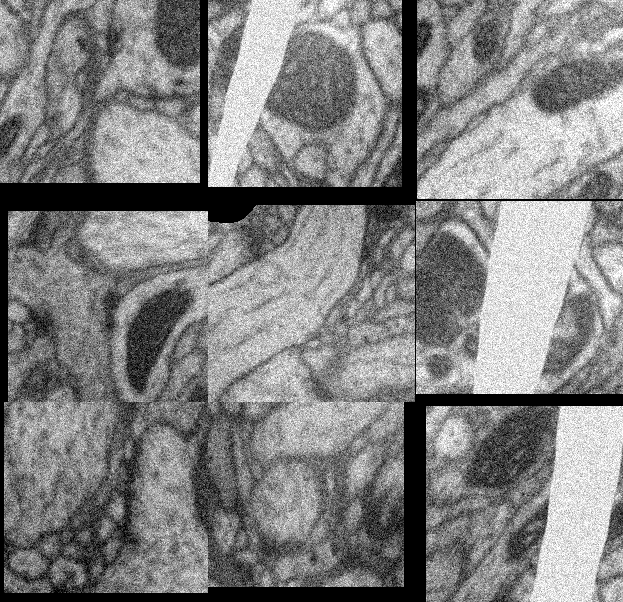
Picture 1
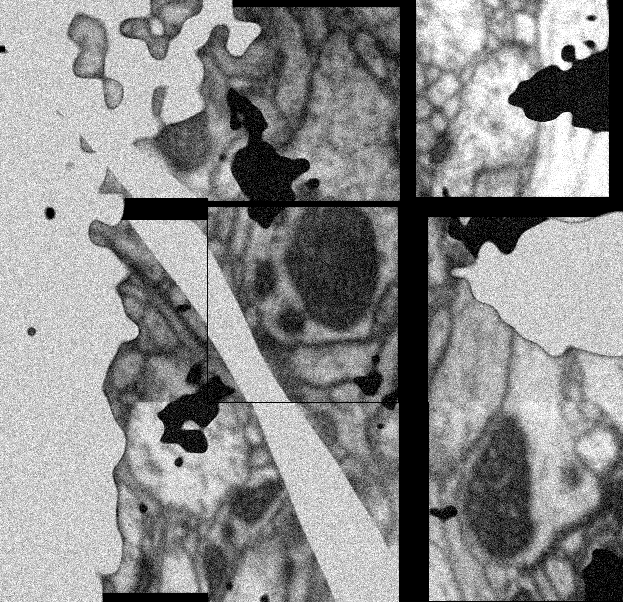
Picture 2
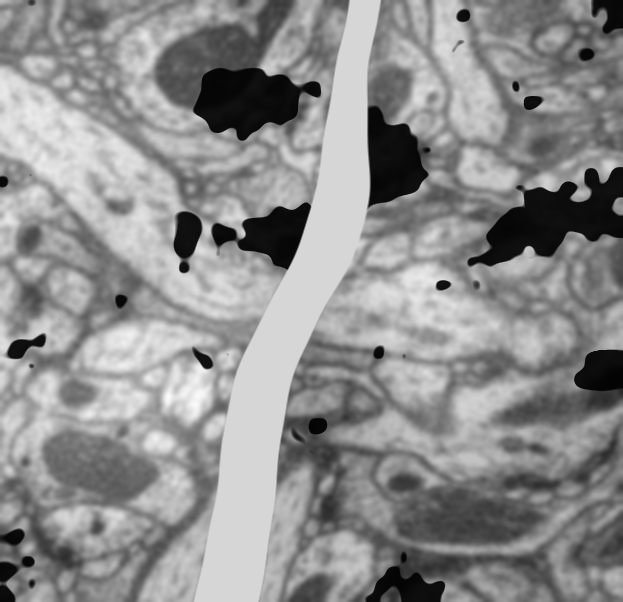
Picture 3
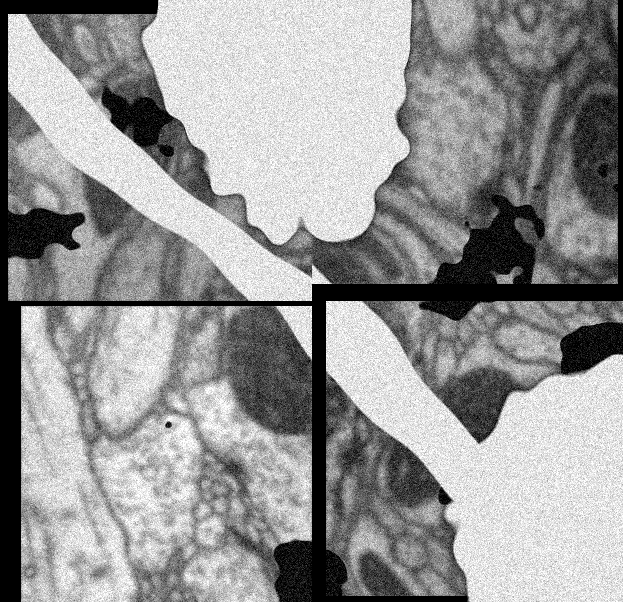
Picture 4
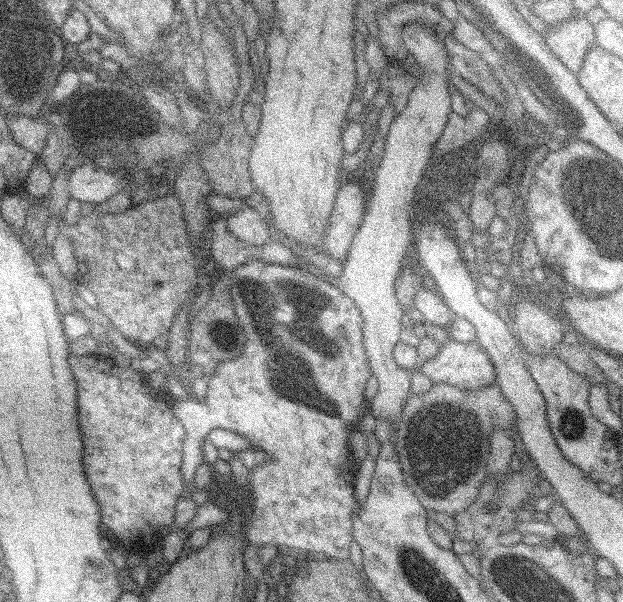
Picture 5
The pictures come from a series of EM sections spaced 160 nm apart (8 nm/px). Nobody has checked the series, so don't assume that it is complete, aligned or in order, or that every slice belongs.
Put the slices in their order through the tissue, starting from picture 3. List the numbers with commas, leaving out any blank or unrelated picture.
3, 5, 1, 4, 2

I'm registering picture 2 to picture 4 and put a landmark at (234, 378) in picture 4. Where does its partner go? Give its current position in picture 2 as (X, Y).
(377, 267)

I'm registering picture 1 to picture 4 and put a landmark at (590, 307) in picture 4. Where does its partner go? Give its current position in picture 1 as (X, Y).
(88, 72)

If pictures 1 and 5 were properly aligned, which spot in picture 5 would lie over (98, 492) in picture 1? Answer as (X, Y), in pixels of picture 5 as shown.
(192, 439)

